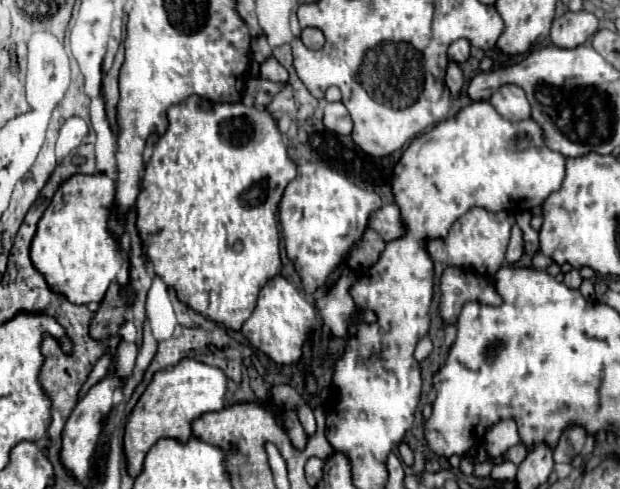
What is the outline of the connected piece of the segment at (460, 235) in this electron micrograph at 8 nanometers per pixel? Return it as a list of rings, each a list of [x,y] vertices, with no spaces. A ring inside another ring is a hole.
[[[470,208],[450,226],[448,236],[430,238],[426,242],[426,250],[434,262],[444,262],[448,266],[470,266],[480,274],[486,272],[488,276],[494,276],[498,268],[504,264],[512,224],[514,216],[510,222],[508,212],[488,212],[484,208]]]

